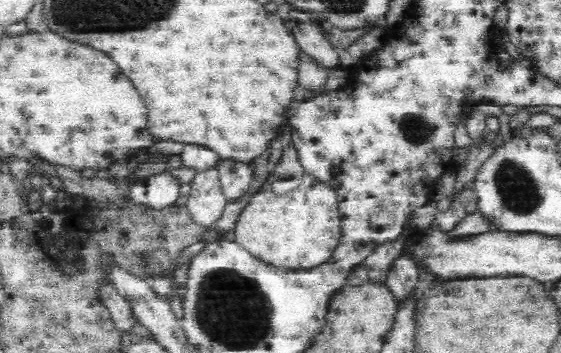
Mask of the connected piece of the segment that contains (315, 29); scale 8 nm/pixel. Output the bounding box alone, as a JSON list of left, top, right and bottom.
[292,22,342,70]

